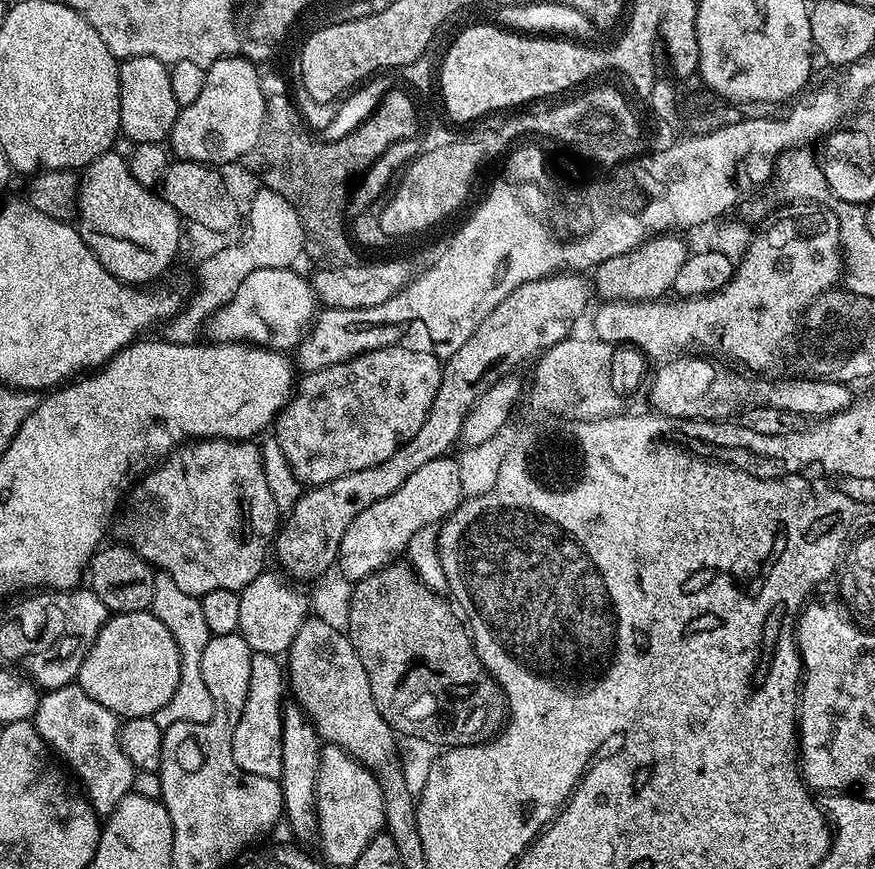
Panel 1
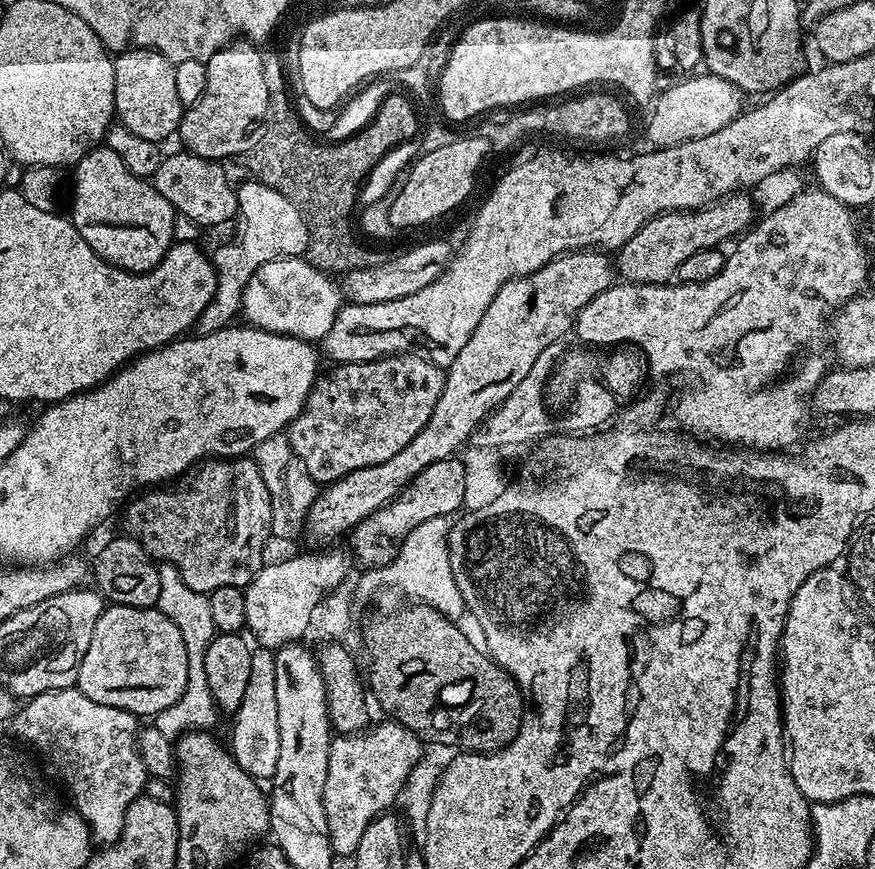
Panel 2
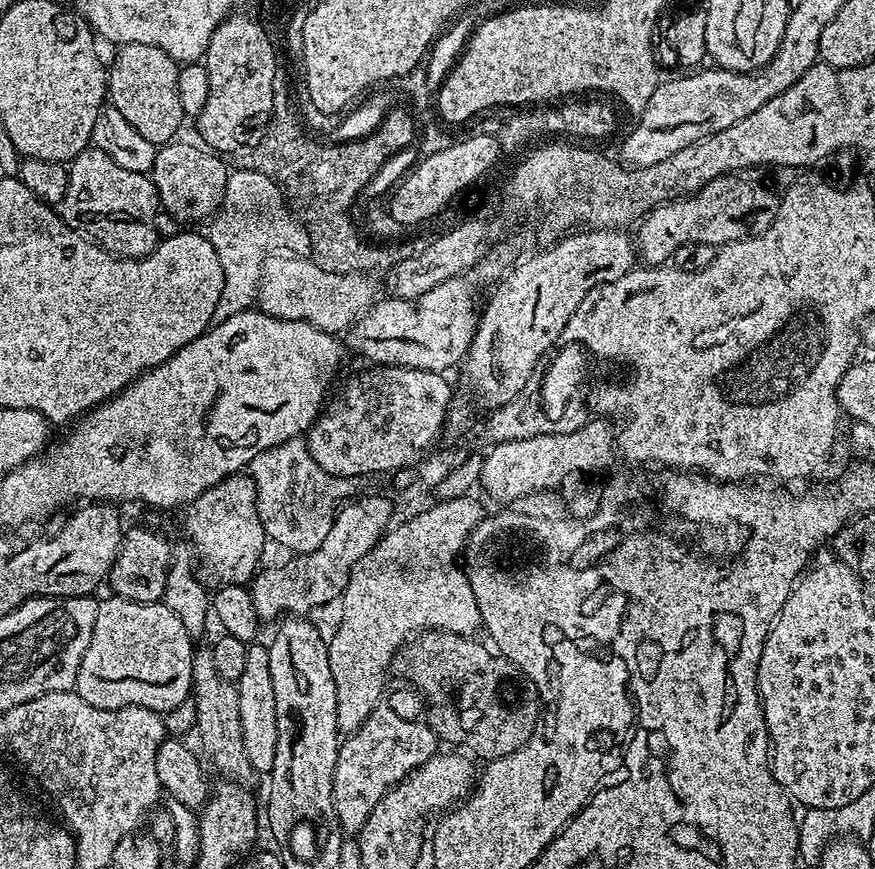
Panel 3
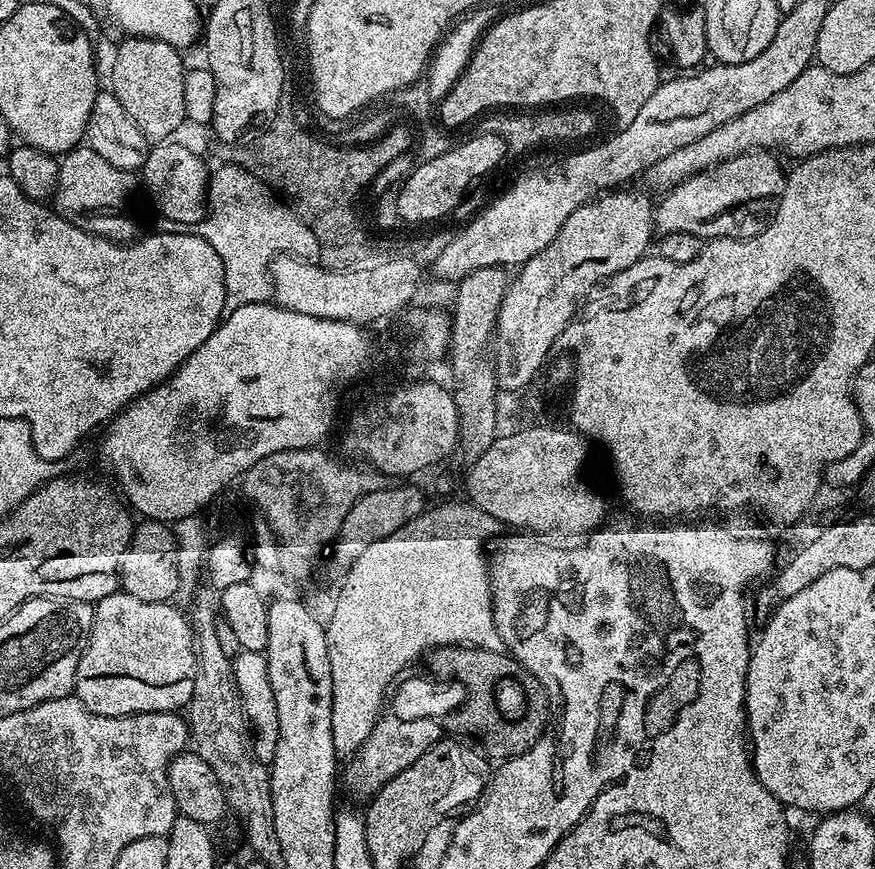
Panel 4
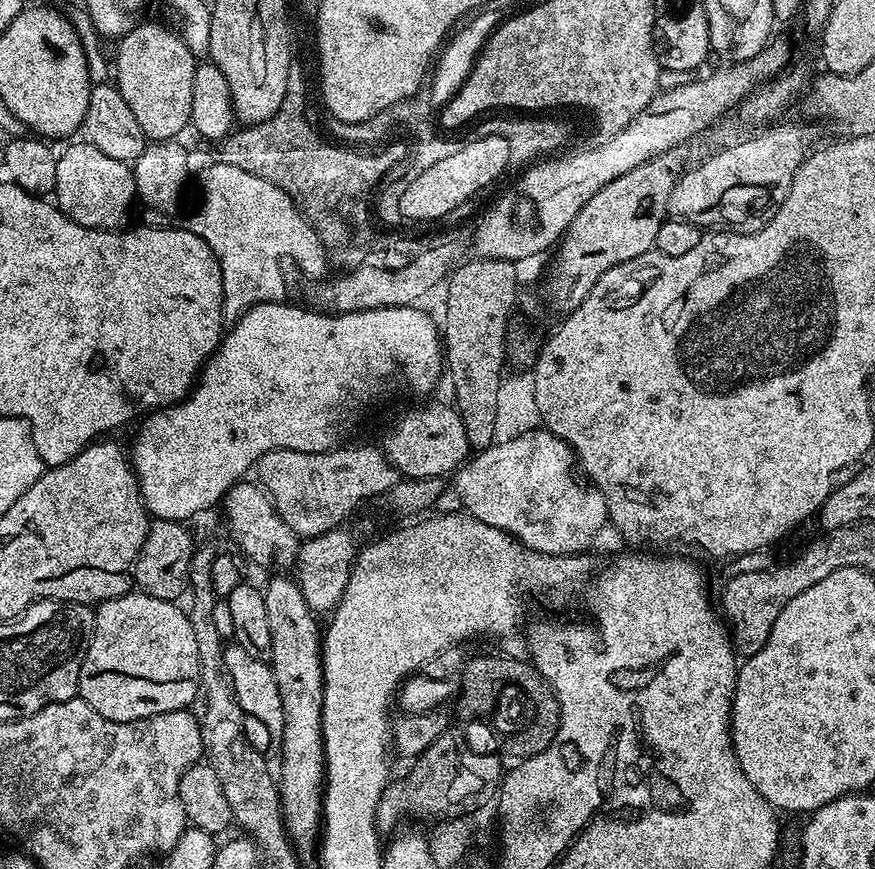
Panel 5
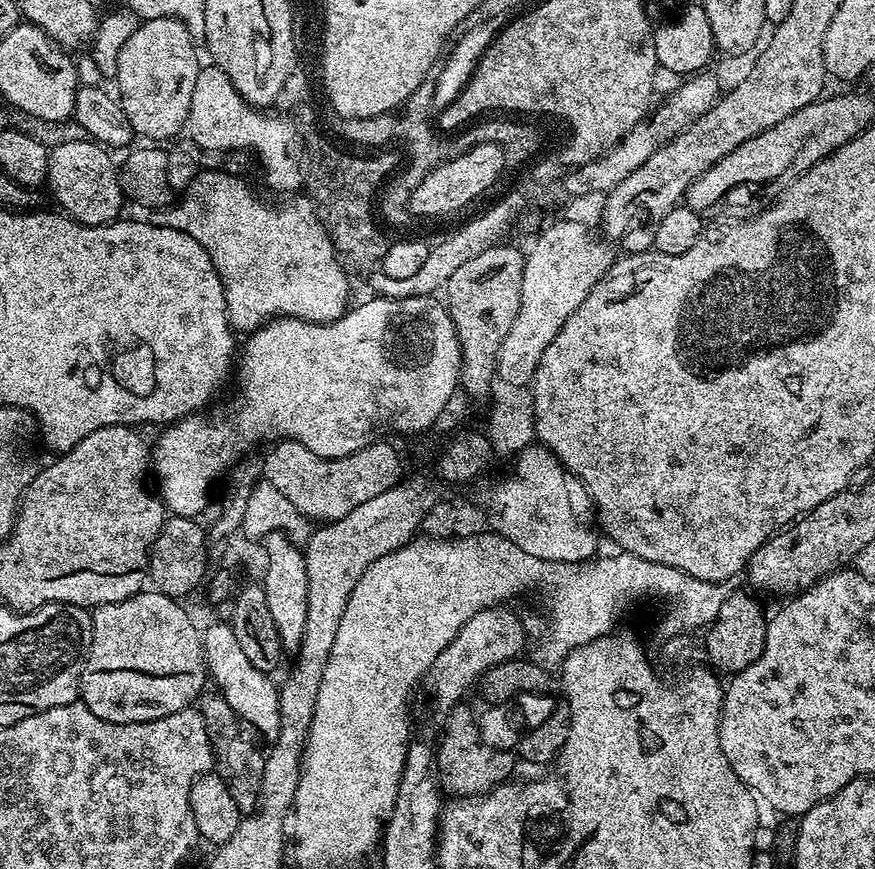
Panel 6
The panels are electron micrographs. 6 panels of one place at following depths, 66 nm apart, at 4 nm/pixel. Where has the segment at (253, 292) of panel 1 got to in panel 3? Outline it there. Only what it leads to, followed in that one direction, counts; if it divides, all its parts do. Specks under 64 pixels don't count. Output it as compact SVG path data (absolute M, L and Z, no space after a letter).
M273 254L266 258L260 271L258 308L279 320L301 320L323 332L340 334L377 303L372 279L362 272L322 270L312 259L295 254Z

